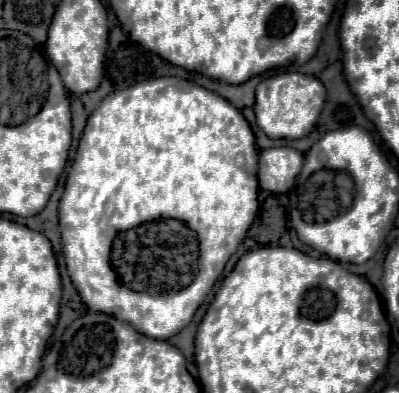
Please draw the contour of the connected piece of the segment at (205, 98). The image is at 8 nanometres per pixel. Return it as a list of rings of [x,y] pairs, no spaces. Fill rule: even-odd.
[[[168,76],[168,78],[154,78],[154,80],[138,82],[138,84],[130,86],[130,88],[108,94],[100,102],[100,106],[90,114],[90,118],[86,122],[84,134],[82,134],[82,138],[78,142],[78,150],[76,150],[74,162],[72,162],[68,178],[66,178],[64,194],[60,198],[60,206],[58,206],[60,234],[62,234],[62,254],[66,258],[66,268],[68,268],[68,274],[72,278],[72,284],[76,286],[76,290],[78,290],[80,298],[84,300],[84,304],[92,312],[104,312],[108,316],[114,316],[114,318],[122,320],[122,322],[134,324],[134,328],[140,334],[150,336],[150,338],[158,338],[158,340],[168,340],[170,336],[178,334],[182,328],[186,328],[190,324],[194,312],[198,310],[198,306],[204,302],[206,294],[212,290],[212,286],[216,284],[216,280],[224,272],[224,264],[236,252],[236,248],[246,237],[248,228],[251,227],[257,216],[259,208],[257,164],[258,149],[254,134],[252,134],[252,128],[246,122],[246,118],[228,100],[224,100],[222,96],[218,96],[218,94],[198,86],[198,84],[188,82],[188,80],[182,78]]]

